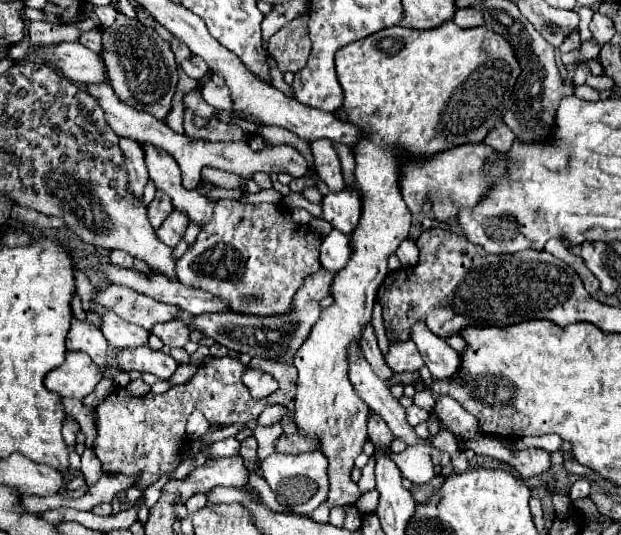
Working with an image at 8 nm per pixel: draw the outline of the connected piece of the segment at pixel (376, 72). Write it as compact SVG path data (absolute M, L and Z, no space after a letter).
M453 21L429 31L405 29L405 27L389 27L385 31L377 31L365 39L353 41L341 47L335 53L337 77L343 87L343 109L347 113L347 121L359 127L361 139L355 145L355 181L361 191L363 213L359 225L351 233L351 259L349 263L337 271L331 283L333 305L323 309L317 323L311 329L305 345L297 351L293 365L299 371L297 379L297 397L295 397L295 423L301 433L315 435L321 441L321 451L329 459L329 505L339 507L347 503L355 503L361 497L361 491L351 481L349 473L353 469L353 461L363 451L367 441L367 421L370 409L357 395L351 379L349 379L349 347L361 345L363 329L371 323L373 303L377 297L377 289L387 277L387 257L397 251L399 243L407 239L411 227L411 211L407 209L401 195L401 169L407 159L423 161L435 157L441 151L465 145L465 143L481 143L491 129L495 129L503 113L507 109L513 85L521 73L517 59L513 57L513 49L509 49L509 41L489 27L473 27L461 29Z

